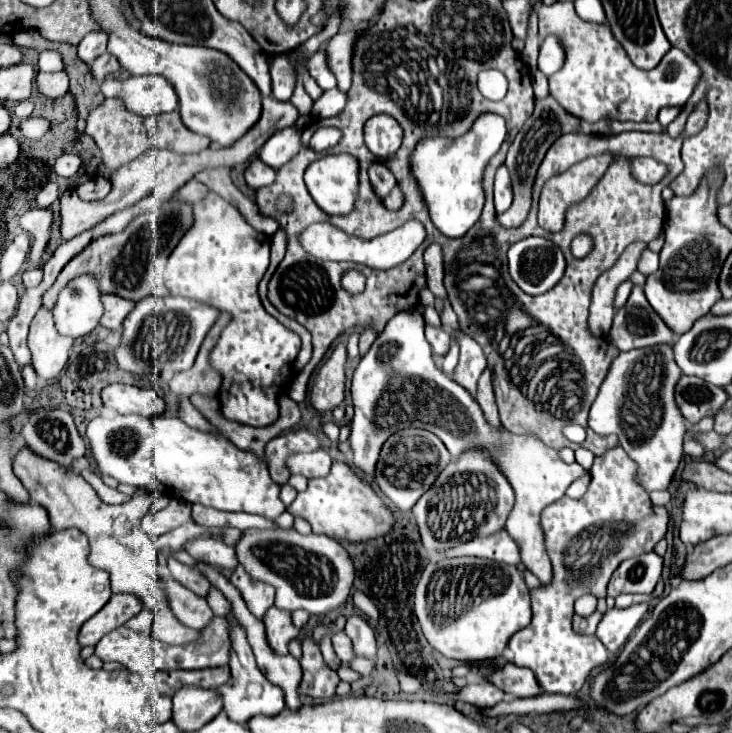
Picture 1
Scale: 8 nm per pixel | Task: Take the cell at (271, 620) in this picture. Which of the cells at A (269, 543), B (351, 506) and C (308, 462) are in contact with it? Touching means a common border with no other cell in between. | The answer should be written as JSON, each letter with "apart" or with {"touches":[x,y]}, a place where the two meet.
{"A":{"touches":[282,609]},"B":"apart","C":"apart"}

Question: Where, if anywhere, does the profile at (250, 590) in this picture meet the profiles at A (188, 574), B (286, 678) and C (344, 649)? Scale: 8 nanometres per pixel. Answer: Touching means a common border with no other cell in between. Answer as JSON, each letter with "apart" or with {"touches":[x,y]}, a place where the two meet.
{"A":"apart","B":{"touches":[243,599]},"C":"apart"}

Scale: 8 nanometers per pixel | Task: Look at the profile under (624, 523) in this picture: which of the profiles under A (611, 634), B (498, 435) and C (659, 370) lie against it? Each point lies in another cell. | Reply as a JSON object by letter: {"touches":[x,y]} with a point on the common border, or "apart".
{"A":{"touches":[603,644]},"B":{"touches":[544,541]},"C":{"touches":[637,468]}}

